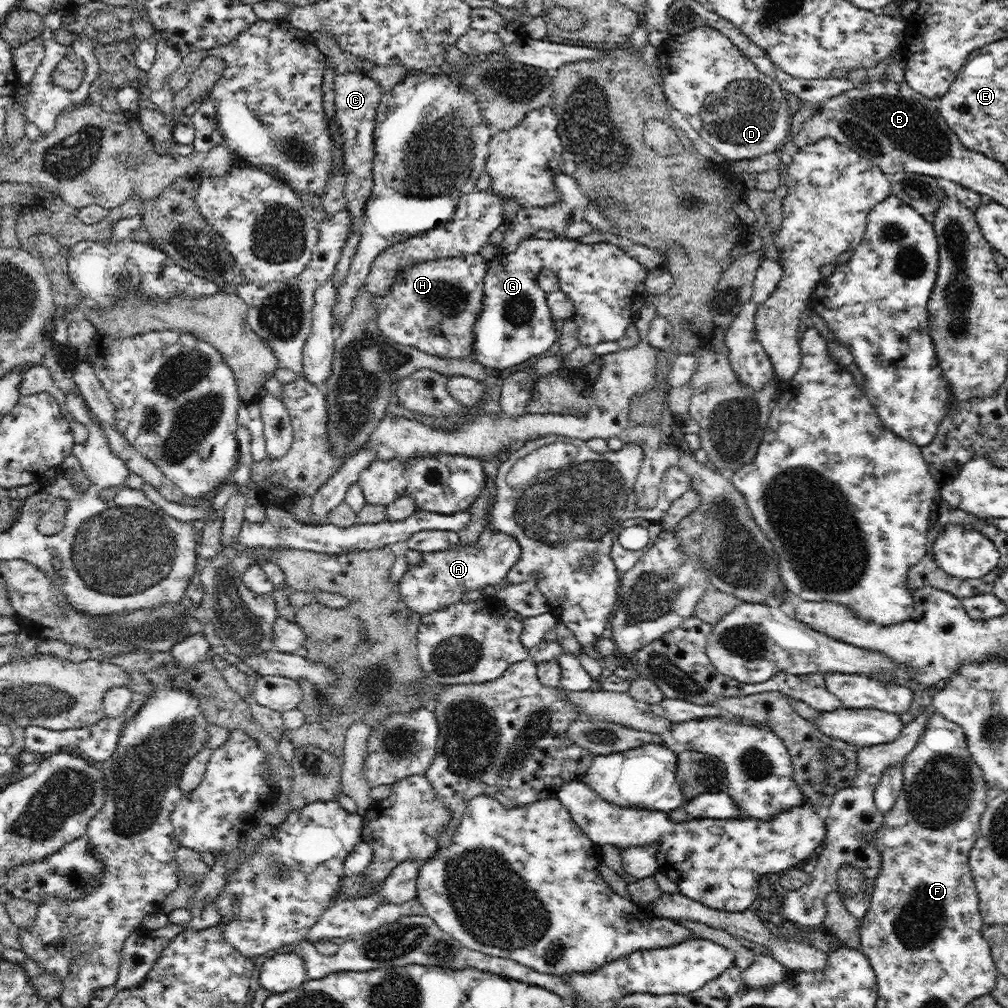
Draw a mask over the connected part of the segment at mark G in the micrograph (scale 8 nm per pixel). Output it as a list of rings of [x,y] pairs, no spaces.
[[[564,236],[553,239],[526,238],[514,252],[497,252],[488,262],[484,274],[484,296],[482,311],[474,326],[474,357],[484,367],[502,370],[521,364],[533,356],[546,353],[557,340],[555,321],[547,304],[547,294],[538,284],[538,274],[551,270],[559,278],[559,289],[574,303],[574,323],[578,327],[580,346],[595,347],[606,340],[624,337],[625,331],[637,320],[638,313],[645,306],[649,293],[644,287],[648,269],[626,254],[620,247],[608,241],[583,244]]]

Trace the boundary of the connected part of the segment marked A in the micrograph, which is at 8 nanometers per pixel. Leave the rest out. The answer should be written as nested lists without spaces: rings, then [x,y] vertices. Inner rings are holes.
[[[485,529],[474,544],[456,545],[421,555],[422,560],[418,564],[409,564],[408,572],[398,583],[402,600],[422,617],[460,602],[470,590],[481,591],[486,586],[497,588],[502,585],[512,566],[520,563],[522,548],[516,537],[496,529]]]

